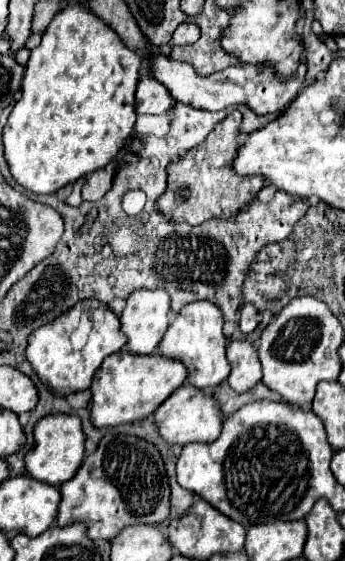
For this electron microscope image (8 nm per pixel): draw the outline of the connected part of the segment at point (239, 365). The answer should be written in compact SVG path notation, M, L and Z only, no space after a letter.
M230 342L226 358L232 366L228 384L236 392L248 392L262 380L262 366L250 342Z

